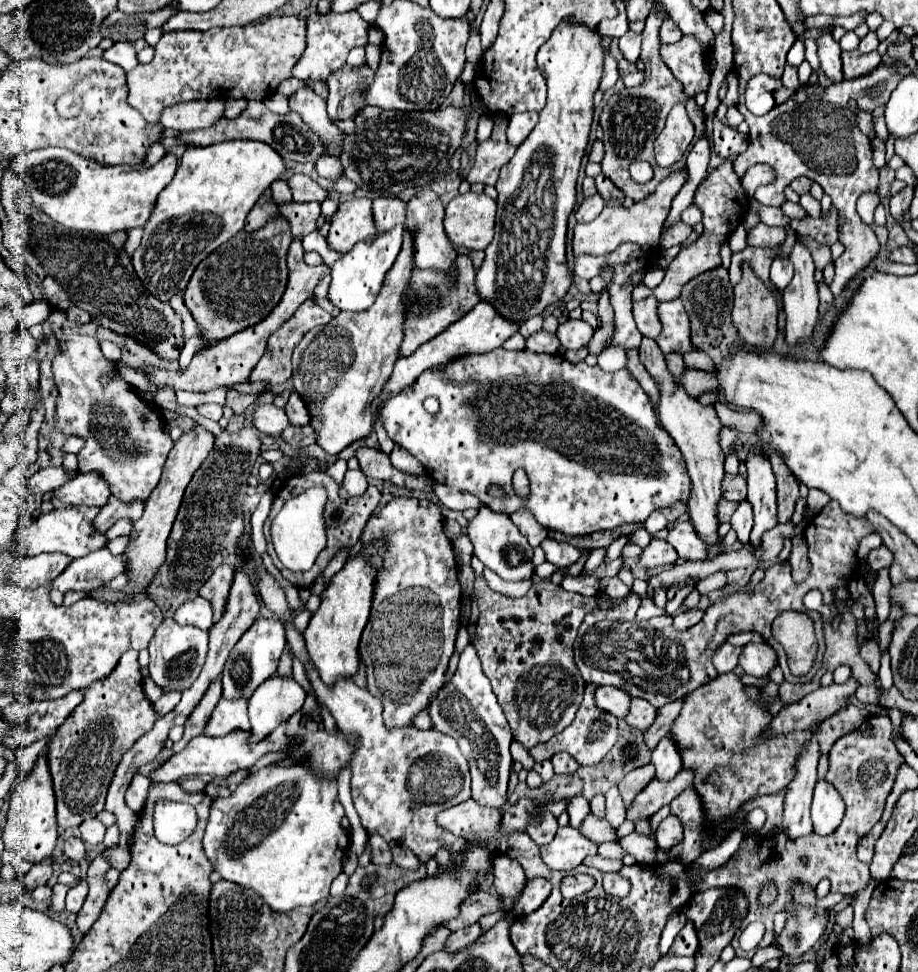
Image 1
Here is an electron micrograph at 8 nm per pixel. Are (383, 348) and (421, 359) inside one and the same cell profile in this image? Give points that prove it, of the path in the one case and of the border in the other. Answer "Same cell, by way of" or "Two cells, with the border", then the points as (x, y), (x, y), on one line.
Two cells, with the border (379, 396), (385, 383), (389, 380), (398, 358)

